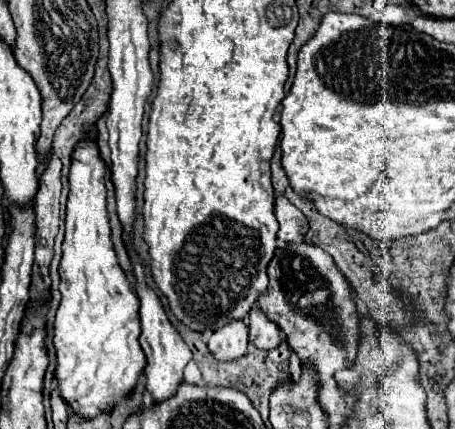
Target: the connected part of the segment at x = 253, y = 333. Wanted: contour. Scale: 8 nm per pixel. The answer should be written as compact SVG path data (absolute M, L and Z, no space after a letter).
M254 307L254 311L250 311L250 343L262 351L270 351L276 349L282 339L280 339L280 331L278 327L274 327L274 323L270 323L266 319L266 315L262 315L262 311L258 311L258 307Z

